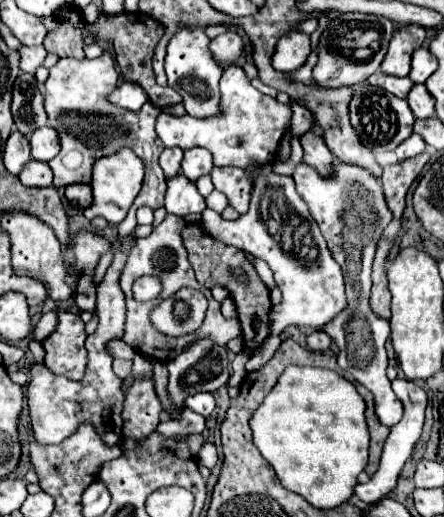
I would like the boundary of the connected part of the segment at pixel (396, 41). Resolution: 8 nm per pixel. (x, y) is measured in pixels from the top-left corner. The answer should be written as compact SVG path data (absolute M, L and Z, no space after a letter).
M401 26L395 30L395 36L389 44L389 52L381 64L381 70L391 76L409 76L411 70L411 54L423 46L425 28L423 26Z

